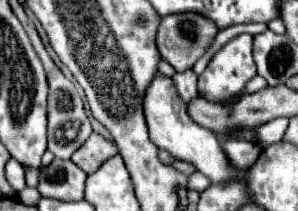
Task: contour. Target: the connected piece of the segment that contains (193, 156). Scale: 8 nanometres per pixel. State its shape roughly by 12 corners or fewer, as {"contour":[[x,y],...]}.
{"contour":[[155,74],[143,112],[151,142],[213,184],[243,174],[211,130]]}

